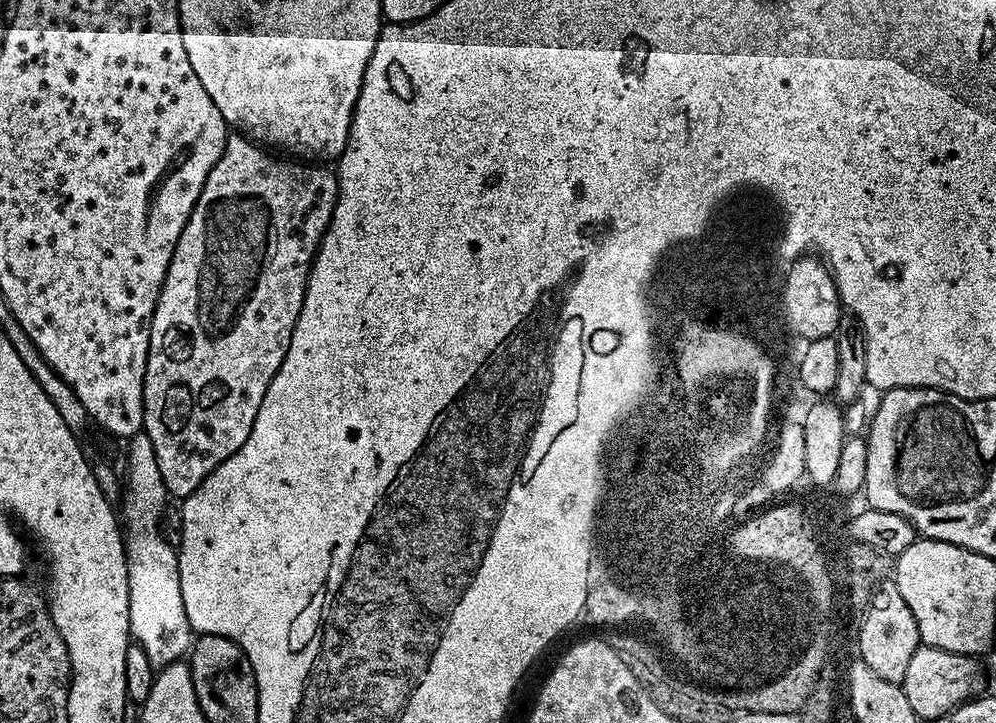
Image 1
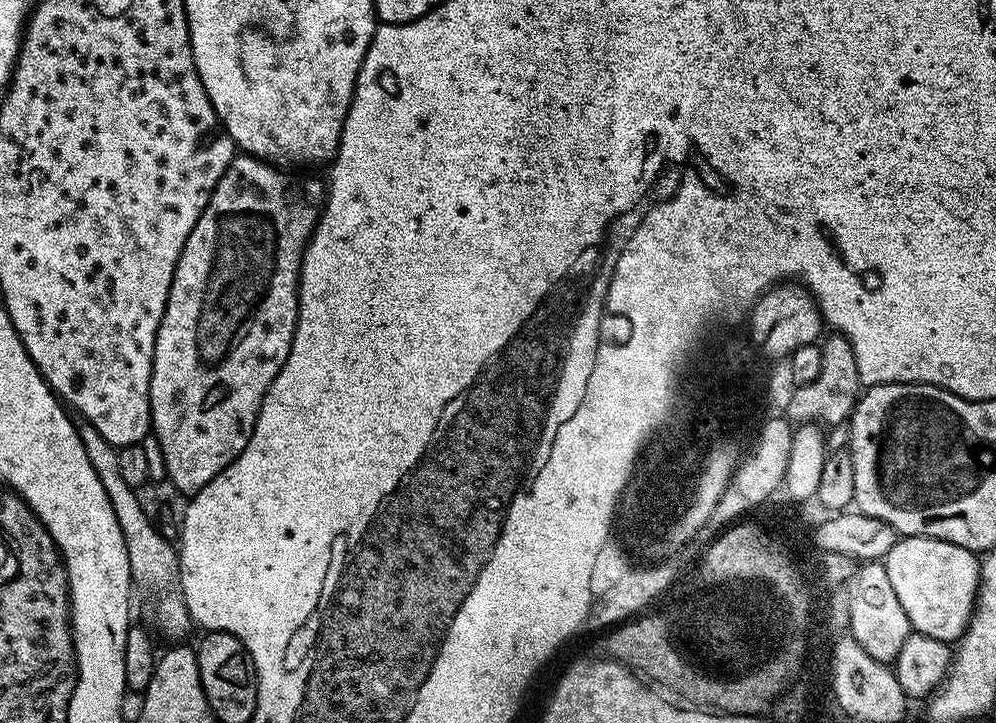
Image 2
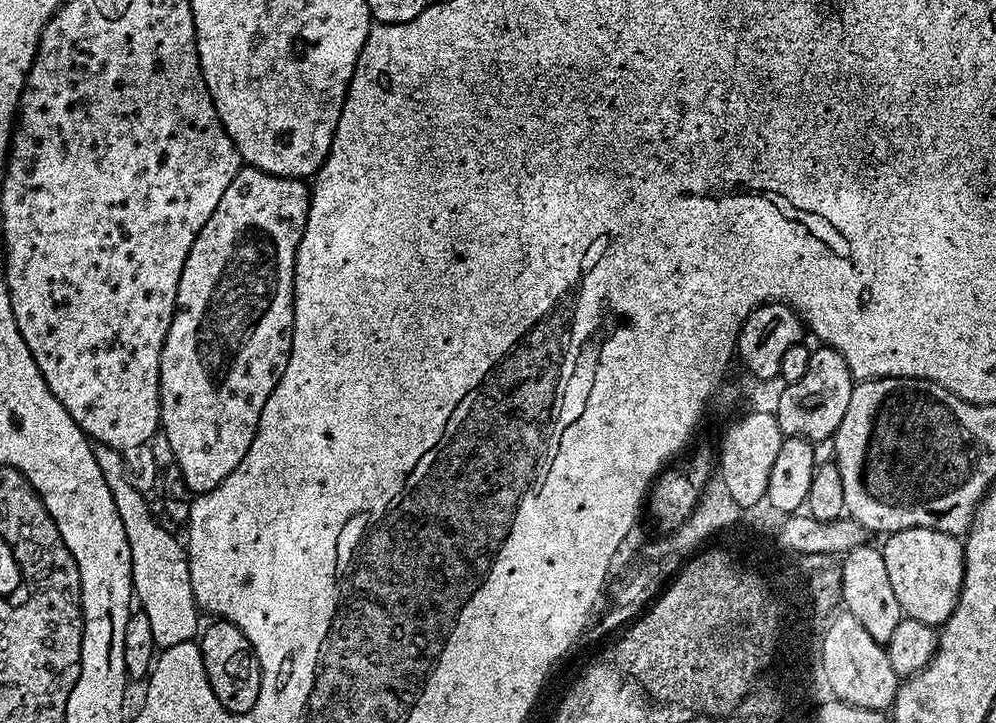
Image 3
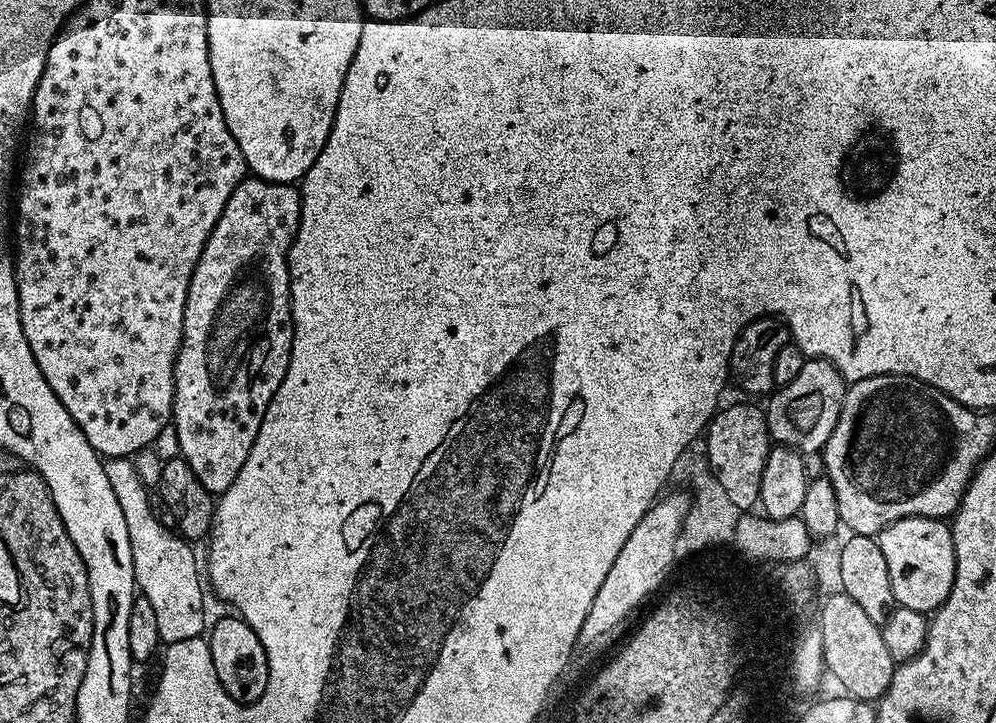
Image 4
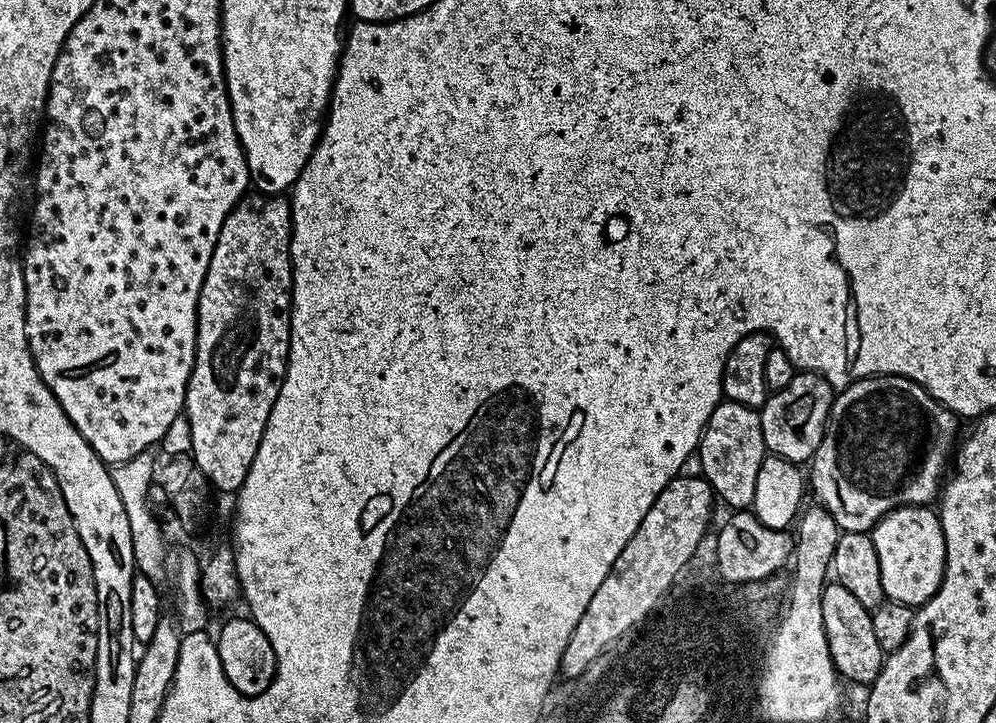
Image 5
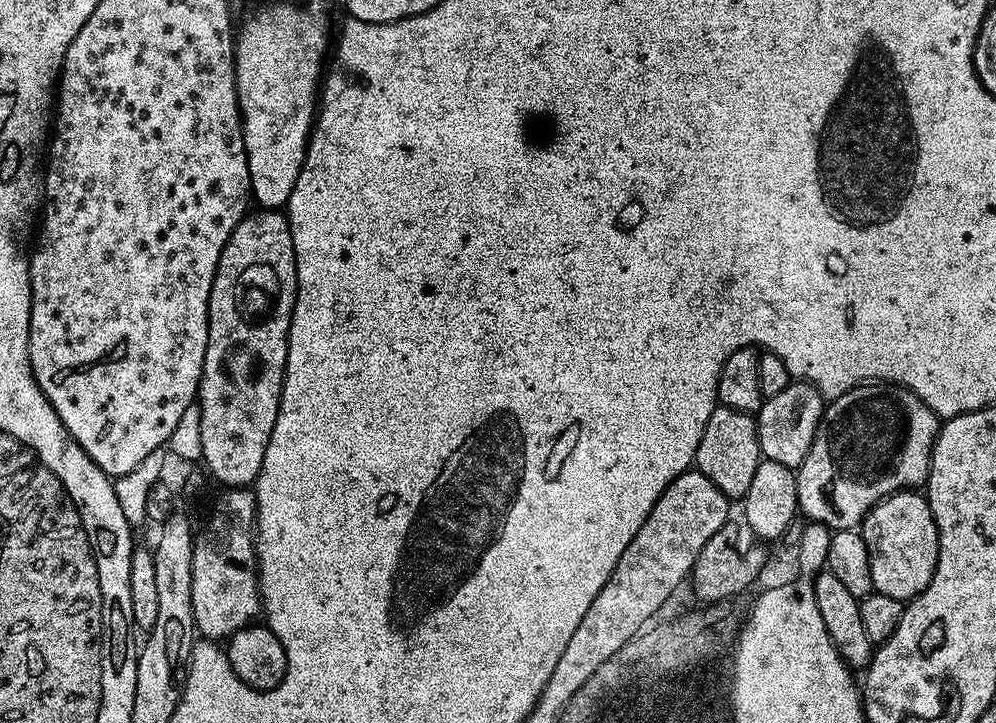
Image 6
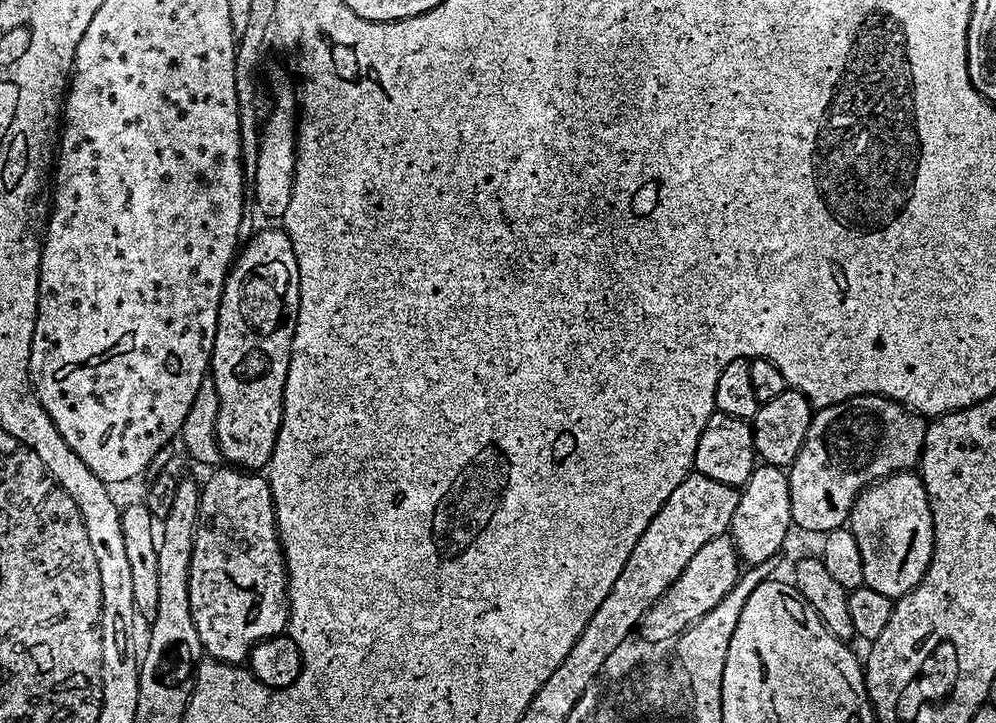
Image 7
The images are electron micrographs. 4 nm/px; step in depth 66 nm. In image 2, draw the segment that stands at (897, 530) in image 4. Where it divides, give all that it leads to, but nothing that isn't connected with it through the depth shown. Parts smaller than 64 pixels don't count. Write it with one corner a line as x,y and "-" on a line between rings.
906,536
897,539
882,563
906,618
910,618
913,633
945,642
959,641
972,621
976,593
980,591
977,553
938,538

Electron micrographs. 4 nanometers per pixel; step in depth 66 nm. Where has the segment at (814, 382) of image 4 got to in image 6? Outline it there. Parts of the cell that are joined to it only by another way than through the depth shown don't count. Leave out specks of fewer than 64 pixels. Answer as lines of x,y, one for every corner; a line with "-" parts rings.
803,382
790,383
782,394
774,394
774,398
765,400
754,416
761,457
770,462
782,462
782,466
793,470
799,468
814,442
825,407
824,395
814,385

